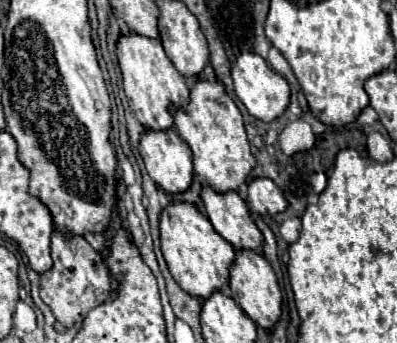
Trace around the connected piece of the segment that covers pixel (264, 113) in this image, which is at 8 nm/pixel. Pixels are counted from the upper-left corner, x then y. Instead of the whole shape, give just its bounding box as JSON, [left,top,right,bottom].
[230,52,290,122]

